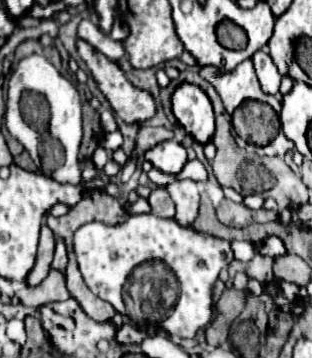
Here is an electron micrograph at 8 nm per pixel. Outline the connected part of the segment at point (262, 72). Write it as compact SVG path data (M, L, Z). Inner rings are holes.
M266 49L256 51L256 55L252 57L252 61L254 61L256 75L260 79L262 91L270 93L270 95L276 95L278 89L280 89L280 73L278 73L276 65L272 63L272 57L268 55L268 51Z

